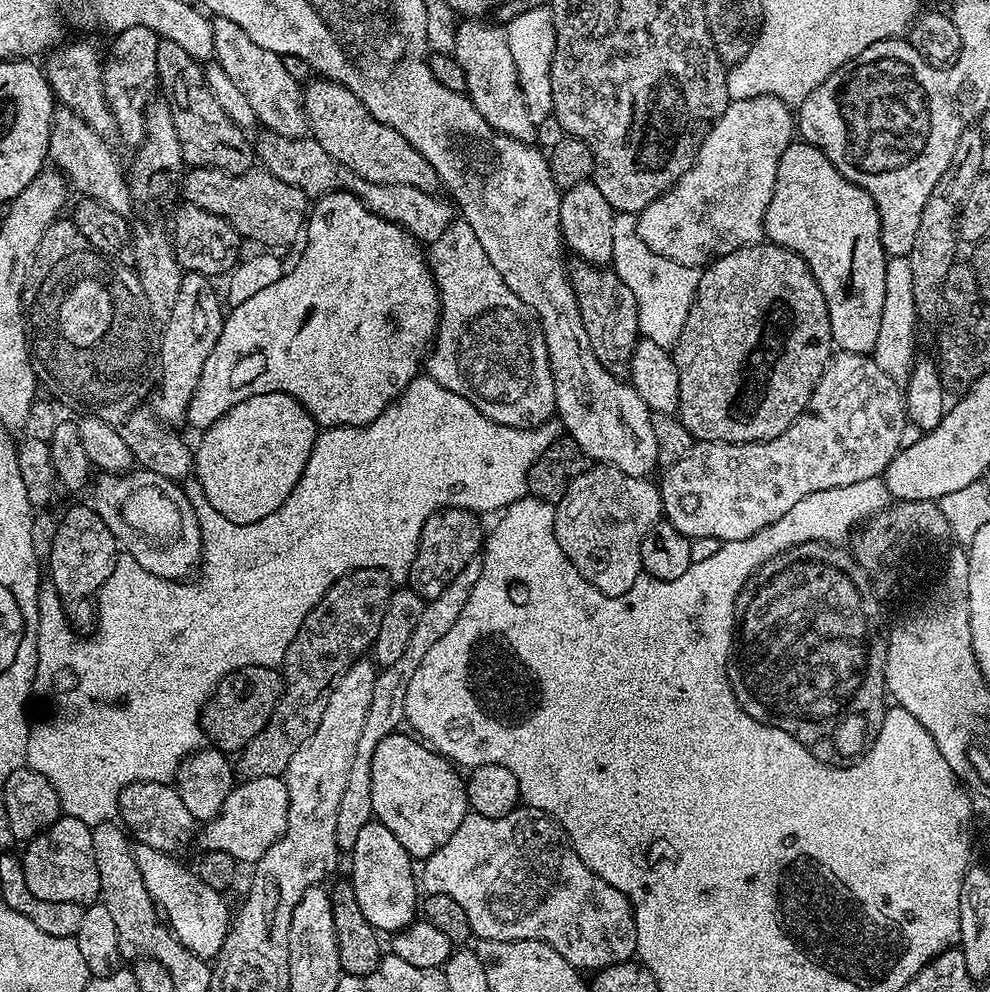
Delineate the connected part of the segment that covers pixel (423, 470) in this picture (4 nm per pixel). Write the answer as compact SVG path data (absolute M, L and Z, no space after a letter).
M418 374L413 378L403 392L388 405L386 411L378 414L374 422L364 425L363 428L325 428L317 435L314 446L310 450L310 458L300 475L300 481L290 490L290 498L274 510L274 514L266 514L258 522L249 524L231 524L204 495L195 497L196 517L200 527L200 563L198 575L191 582L167 580L150 574L150 570L142 570L138 562L127 554L116 557L116 565L101 586L96 604L96 633L89 640L79 640L72 633L64 612L60 609L61 597L57 596L55 588L51 586L41 587L40 601L38 602L38 626L36 627L36 682L35 695L40 695L44 703L44 717L33 723L28 730L28 754L27 767L33 768L38 774L45 776L54 786L54 790L60 799L63 815L73 816L82 822L95 826L111 821L117 815L120 807L120 791L127 785L141 780L142 782L158 782L167 784L175 777L180 769L180 761L191 756L197 751L198 743L192 737L192 732L199 733L200 711L204 703L212 696L212 692L218 686L218 682L226 674L230 674L239 668L246 666L266 666L276 668L283 665L284 655L294 642L306 614L321 600L334 586L339 576L347 572L353 572L359 568L380 568L393 582L404 582L408 579L408 569L411 568L418 542L422 534L422 526L426 518L445 508L465 508L473 514L480 512L496 512L509 508L516 500L522 500L529 495L528 471L534 466L536 459L542 455L550 445L561 435L562 428L559 423L549 422L534 428L507 428L501 424L495 424L490 418L486 418L466 398L438 386L432 377L427 374Z

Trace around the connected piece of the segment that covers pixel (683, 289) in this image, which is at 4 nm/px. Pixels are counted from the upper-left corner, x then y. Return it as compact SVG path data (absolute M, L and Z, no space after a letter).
M632 214L614 215L611 267L622 283L632 285L640 306L640 336L667 350L675 348L696 297L701 269L687 268L685 264L654 254L636 232L636 216Z

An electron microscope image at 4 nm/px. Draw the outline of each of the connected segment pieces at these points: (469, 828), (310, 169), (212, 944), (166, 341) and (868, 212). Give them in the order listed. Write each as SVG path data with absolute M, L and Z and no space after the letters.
M517 806L510 814L493 820L469 811L462 818L462 826L458 826L448 841L423 861L424 869L419 869L418 880L425 893L446 894L466 910L473 937L481 940L537 940L566 958L576 970L599 970L631 961L636 956L636 923L631 904L606 881L588 874L584 874L572 888L571 878L564 876L564 848L566 852L563 827L537 809Z
M277 136L275 138L267 138L258 144L258 160L262 163L263 171L274 174L274 178L278 178L282 182L286 182L290 186L294 186L299 192L304 193L308 198L319 198L328 192L337 190L349 192L357 197L361 202L372 211L376 216L380 216L383 220L388 220L392 224L403 228L413 240L421 245L427 246L438 242L438 238L442 238L442 234L446 234L446 230L454 223L454 208L447 199L439 200L439 195L423 192L414 186L398 186L397 184L371 184L362 178L358 178L348 168L341 168L340 164L330 158L330 154L326 154L326 150L322 150L322 146L311 138L289 138L287 136Z
M137 843L133 847L132 856L142 874L142 882L150 898L156 903L163 919L180 939L182 946L201 958L216 957L230 927L230 912L228 916L228 908L224 905L225 897L206 886L206 882L199 880L191 867L183 868L175 860L175 855Z
M199 272L187 273L159 333L158 387L151 404L164 426L185 423L190 398L194 398L194 390L198 390L198 378L202 378L202 366L206 366L206 358L210 358L210 350L214 350L222 334L226 312L220 309L221 297L216 297L215 290L208 284L211 284L209 277Z
M793 142L789 144L788 149L784 151L778 162L778 174L774 178L774 194L770 198L770 206L766 210L766 218L764 219L764 235L779 248L785 248L801 256L810 270L810 274L814 274L814 278L822 290L822 298L826 298L826 310L830 314L830 334L832 335L833 345L841 352L871 354L874 350L874 342L878 342L878 329L882 323L882 302L886 302L886 266L888 260L880 237L878 210L876 203L870 198L870 194L866 194L866 190L862 190L857 184L842 176L830 162L830 158L826 158L826 154L822 154L820 148L816 148L812 144Z

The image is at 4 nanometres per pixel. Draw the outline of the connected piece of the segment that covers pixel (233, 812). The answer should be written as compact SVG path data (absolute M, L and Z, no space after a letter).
M279 776L245 779L237 783L224 802L224 808L204 828L204 848L209 852L225 852L237 862L255 865L284 832L288 821L288 791Z

